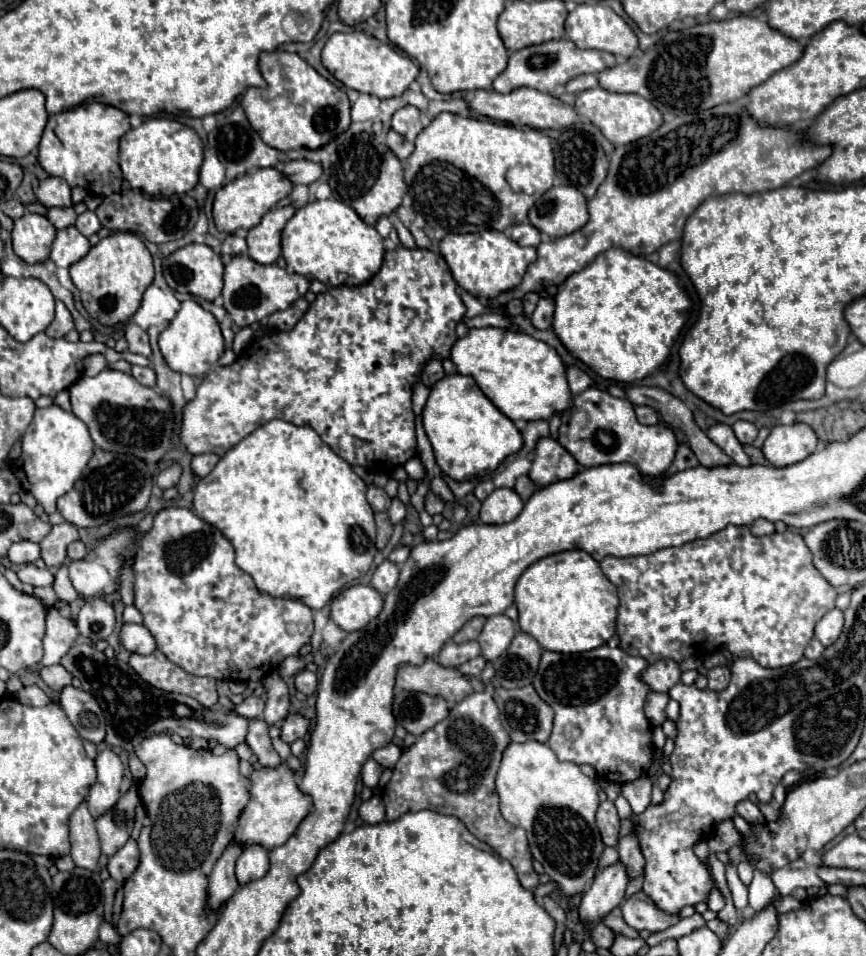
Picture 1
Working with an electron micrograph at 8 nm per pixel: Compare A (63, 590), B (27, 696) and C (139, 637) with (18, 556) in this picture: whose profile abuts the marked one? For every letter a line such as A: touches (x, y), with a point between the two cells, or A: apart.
A: apart
B: apart
C: apart

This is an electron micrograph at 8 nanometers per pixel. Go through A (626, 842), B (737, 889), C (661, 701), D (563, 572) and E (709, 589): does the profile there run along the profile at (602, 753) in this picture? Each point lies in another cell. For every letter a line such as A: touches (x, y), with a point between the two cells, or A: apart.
A: apart
B: apart
C: touches (644, 710)
D: touches (576, 652)
E: touches (634, 655)

